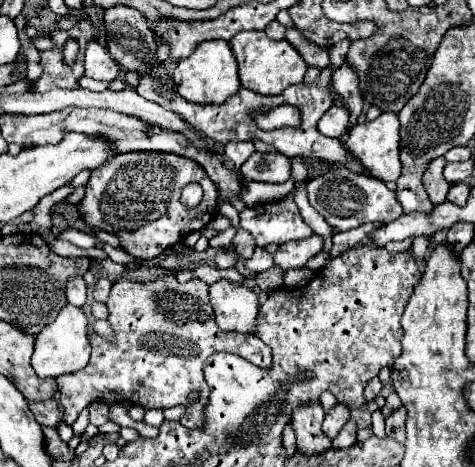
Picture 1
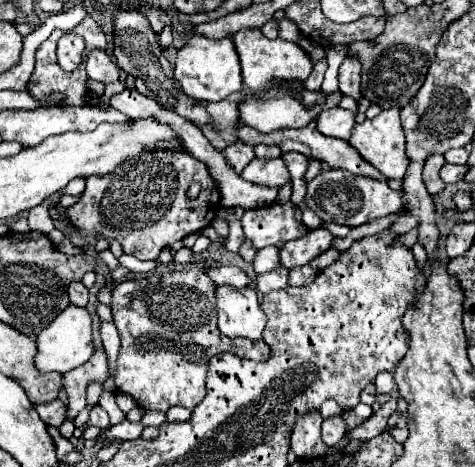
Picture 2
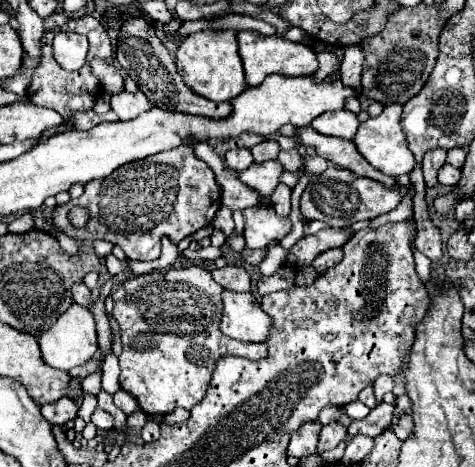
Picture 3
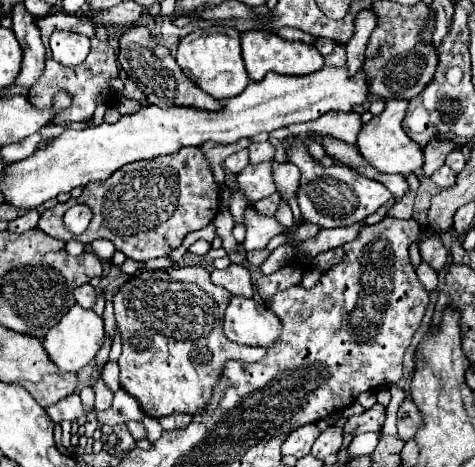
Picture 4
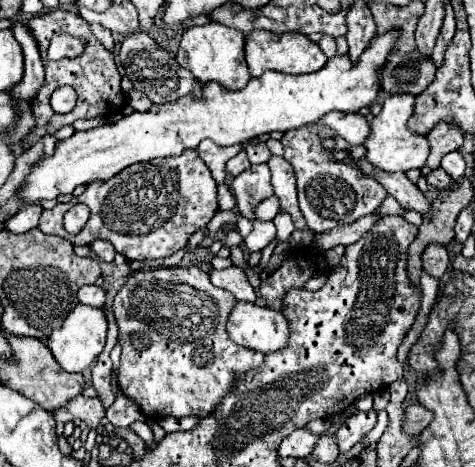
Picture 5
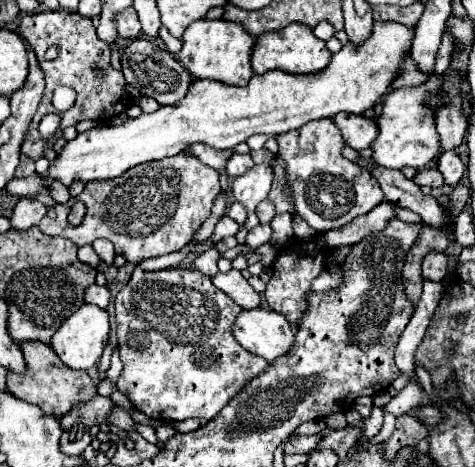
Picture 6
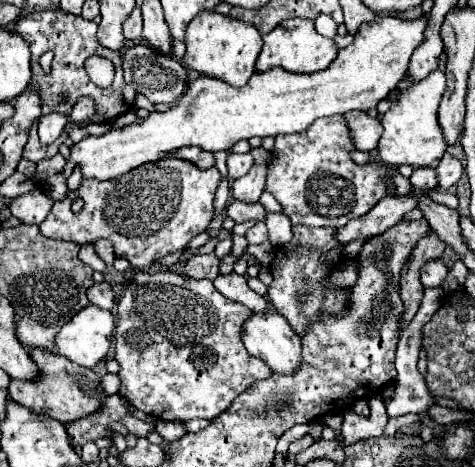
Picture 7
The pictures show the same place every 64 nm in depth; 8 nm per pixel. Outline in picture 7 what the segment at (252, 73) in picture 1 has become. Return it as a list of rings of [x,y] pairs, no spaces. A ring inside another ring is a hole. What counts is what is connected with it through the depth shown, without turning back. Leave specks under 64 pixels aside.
[[[292,18],[292,20],[284,20],[282,24],[278,24],[272,32],[262,36],[264,40],[264,48],[256,60],[256,70],[264,72],[270,70],[274,66],[280,66],[288,72],[298,72],[298,74],[312,74],[312,72],[320,72],[326,70],[336,54],[336,42],[332,38],[324,38],[316,32],[314,22],[308,18]]]

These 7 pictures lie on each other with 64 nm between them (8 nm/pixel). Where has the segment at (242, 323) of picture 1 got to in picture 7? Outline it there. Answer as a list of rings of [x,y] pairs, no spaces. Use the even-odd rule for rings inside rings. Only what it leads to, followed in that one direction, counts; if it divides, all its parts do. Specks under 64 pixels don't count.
[[[268,312],[268,314],[254,314],[248,324],[244,324],[244,332],[242,332],[242,342],[246,346],[246,350],[252,356],[262,358],[272,372],[276,374],[284,374],[284,376],[294,376],[298,374],[298,370],[302,368],[302,342],[300,336],[296,332],[292,332],[290,324],[284,320],[284,316],[276,314],[276,312]]]

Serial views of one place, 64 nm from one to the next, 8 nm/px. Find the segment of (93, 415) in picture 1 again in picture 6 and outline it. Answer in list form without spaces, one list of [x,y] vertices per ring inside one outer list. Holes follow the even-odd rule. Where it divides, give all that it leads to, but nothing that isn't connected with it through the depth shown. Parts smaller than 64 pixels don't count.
[[[116,406],[116,410],[112,412],[110,422],[112,422],[114,426],[122,428],[122,430],[128,430],[128,432],[134,432],[134,430],[136,430],[136,422],[132,420],[132,416],[130,416],[124,408],[118,408],[118,406]]]

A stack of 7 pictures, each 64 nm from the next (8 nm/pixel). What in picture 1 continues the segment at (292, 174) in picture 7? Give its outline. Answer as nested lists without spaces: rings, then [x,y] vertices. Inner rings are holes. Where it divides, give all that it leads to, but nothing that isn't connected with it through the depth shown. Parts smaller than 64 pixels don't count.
[[[332,168],[322,176],[308,180],[308,200],[330,226],[344,230],[358,228],[364,222],[390,222],[402,214],[396,192],[388,190],[382,180],[366,174],[352,174],[346,168]]]

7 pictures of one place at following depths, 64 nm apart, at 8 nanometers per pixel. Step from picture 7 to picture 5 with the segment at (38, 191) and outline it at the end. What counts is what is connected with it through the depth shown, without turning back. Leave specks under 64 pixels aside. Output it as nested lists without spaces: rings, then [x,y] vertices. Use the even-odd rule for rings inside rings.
[[[26,204],[6,222],[6,228],[14,234],[28,232],[30,228],[38,226],[40,216],[42,216],[42,206],[40,204]]]

